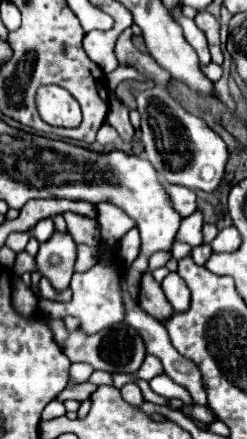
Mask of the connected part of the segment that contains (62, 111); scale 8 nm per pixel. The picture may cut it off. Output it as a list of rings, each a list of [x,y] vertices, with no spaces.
[[[48,85],[36,95],[36,105],[40,117],[56,127],[78,127],[82,121],[80,107],[76,99],[62,87]]]

